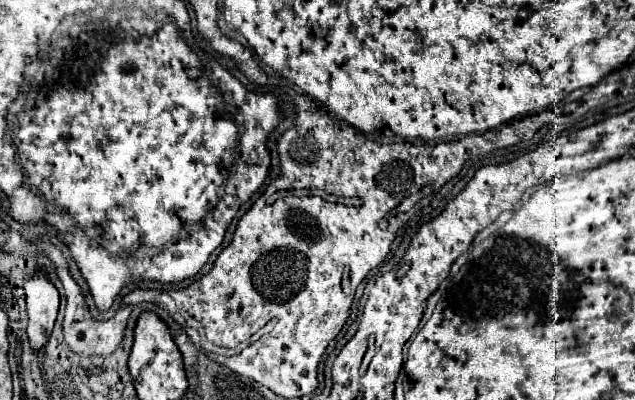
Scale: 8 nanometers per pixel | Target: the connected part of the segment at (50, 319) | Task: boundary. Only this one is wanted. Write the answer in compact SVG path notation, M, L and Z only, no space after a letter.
M44 273L32 275L24 283L26 291L26 307L28 307L28 339L30 347L34 351L42 349L52 333L56 313L58 313L58 291L56 287L48 281Z

